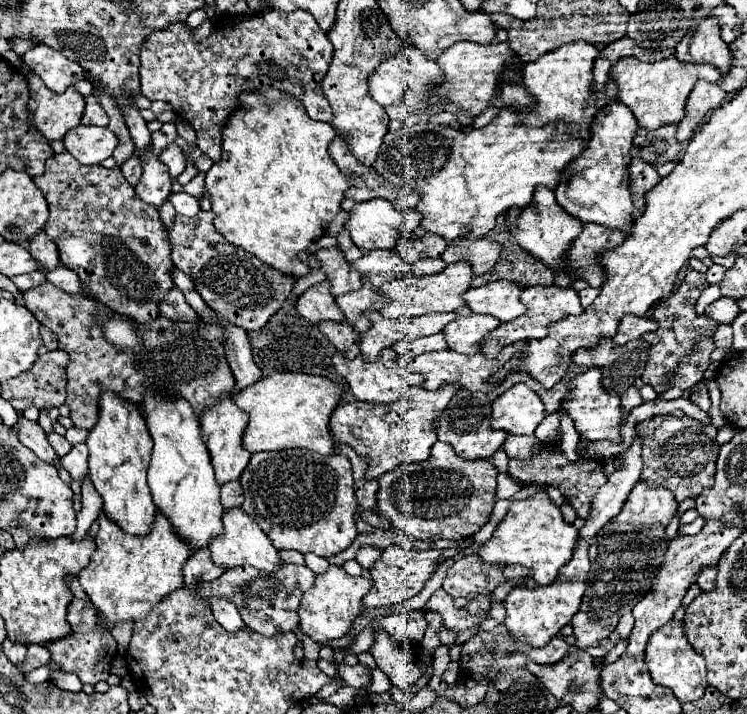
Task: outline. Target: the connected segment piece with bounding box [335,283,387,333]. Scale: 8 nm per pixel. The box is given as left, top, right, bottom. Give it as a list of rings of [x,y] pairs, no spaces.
[[[363,283],[363,287],[359,291],[345,293],[341,297],[337,297],[335,301],[337,301],[337,307],[345,315],[345,323],[349,323],[357,333],[365,333],[371,327],[371,321],[367,317],[363,317],[363,311],[381,309],[387,303],[385,297],[381,293],[369,289],[367,283]]]

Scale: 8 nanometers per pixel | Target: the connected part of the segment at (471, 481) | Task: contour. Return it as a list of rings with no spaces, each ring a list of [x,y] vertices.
[[[437,441],[427,461],[399,465],[397,469],[379,477],[377,513],[391,521],[393,525],[391,529],[401,529],[413,535],[415,539],[459,541],[463,537],[477,533],[487,523],[487,519],[491,517],[493,505],[497,501],[495,487],[497,487],[497,469],[491,465],[491,461],[465,461],[453,451],[453,447],[449,447],[449,443]]]

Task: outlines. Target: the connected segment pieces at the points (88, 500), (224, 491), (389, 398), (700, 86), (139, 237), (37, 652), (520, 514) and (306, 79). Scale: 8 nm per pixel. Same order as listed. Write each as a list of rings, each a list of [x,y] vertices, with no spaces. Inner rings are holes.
[[[85,477],[83,483],[81,483],[81,495],[83,495],[83,499],[81,499],[83,509],[77,513],[77,531],[71,537],[75,541],[81,539],[87,533],[87,529],[91,527],[91,523],[97,519],[97,515],[101,511],[101,497],[95,491],[95,487],[93,487],[89,477]]]
[[[231,481],[221,487],[221,505],[223,509],[235,509],[243,503],[243,491],[239,481]]]
[[[389,347],[389,349],[383,349],[379,353],[379,357],[373,361],[373,363],[365,363],[361,355],[357,355],[353,361],[347,361],[343,357],[341,351],[335,351],[333,355],[333,365],[335,365],[335,371],[349,383],[349,389],[353,391],[353,395],[359,399],[359,401],[373,401],[373,403],[393,403],[397,401],[399,397],[405,395],[407,387],[411,385],[421,385],[423,383],[423,375],[415,375],[415,373],[409,373],[407,369],[399,367],[397,365],[397,353]]]
[[[699,81],[691,95],[689,95],[689,111],[685,115],[685,119],[677,125],[677,139],[679,141],[687,141],[693,137],[695,129],[703,123],[703,119],[707,117],[707,113],[711,109],[717,109],[723,99],[725,99],[725,91],[715,83],[707,83],[707,81]]]
[[[69,153],[49,157],[45,163],[45,173],[35,177],[33,181],[43,191],[49,203],[45,233],[51,241],[55,241],[59,249],[59,261],[79,275],[83,291],[113,309],[115,313],[127,315],[135,321],[153,321],[159,315],[159,301],[173,287],[173,279],[169,275],[173,267],[171,245],[157,209],[143,203],[135,195],[135,189],[125,181],[121,169],[81,165]]]
[[[29,645],[27,647],[25,663],[21,663],[19,669],[23,673],[27,673],[27,671],[33,671],[33,669],[37,669],[41,665],[47,665],[49,659],[51,659],[51,655],[49,655],[49,649],[47,647],[43,647],[43,645]]]
[[[539,491],[527,499],[515,499],[511,501],[509,505],[509,511],[507,515],[497,523],[495,531],[493,531],[493,537],[489,541],[485,541],[479,549],[479,557],[481,561],[485,563],[503,563],[503,565],[523,565],[527,569],[531,569],[533,573],[533,579],[539,583],[539,585],[549,585],[555,577],[557,577],[557,571],[571,559],[573,555],[573,547],[577,543],[577,537],[579,537],[579,531],[567,523],[559,511],[559,507],[555,507],[553,503],[549,503],[549,497],[545,491]]]
[[[267,11],[263,15],[253,15],[249,19],[239,21],[237,25],[223,25],[219,23],[215,31],[203,39],[193,41],[191,29],[187,29],[183,23],[169,25],[163,31],[155,31],[149,35],[149,39],[141,47],[141,67],[139,67],[139,79],[141,79],[141,93],[151,101],[167,101],[173,105],[173,111],[191,123],[191,127],[197,133],[197,145],[199,149],[209,155],[213,161],[221,159],[221,129],[227,123],[229,115],[237,107],[237,97],[241,93],[255,91],[263,85],[273,85],[281,91],[291,93],[297,97],[311,119],[315,121],[331,121],[329,103],[325,101],[325,95],[321,93],[321,79],[327,73],[327,67],[333,57],[333,45],[329,43],[327,33],[315,23],[313,15],[309,11]]]

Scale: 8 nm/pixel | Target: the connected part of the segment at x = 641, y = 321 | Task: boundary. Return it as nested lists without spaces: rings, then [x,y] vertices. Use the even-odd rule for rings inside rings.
[[[625,315],[619,323],[617,335],[613,337],[613,343],[617,345],[625,345],[631,339],[641,337],[647,331],[657,331],[657,323],[649,317],[633,317],[633,315]]]

